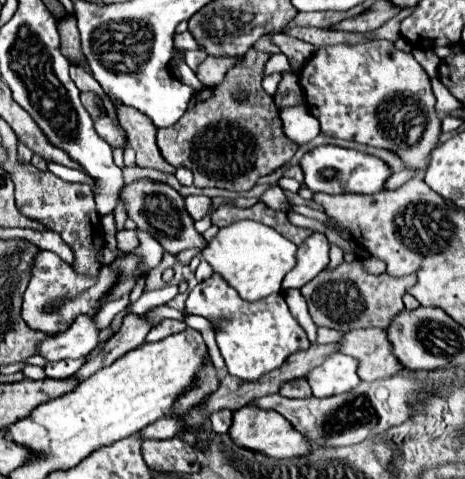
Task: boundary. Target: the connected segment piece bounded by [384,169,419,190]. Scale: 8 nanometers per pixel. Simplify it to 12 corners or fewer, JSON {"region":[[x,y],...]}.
{"region":[[403,169],[394,173],[384,185],[395,190],[419,172]]}

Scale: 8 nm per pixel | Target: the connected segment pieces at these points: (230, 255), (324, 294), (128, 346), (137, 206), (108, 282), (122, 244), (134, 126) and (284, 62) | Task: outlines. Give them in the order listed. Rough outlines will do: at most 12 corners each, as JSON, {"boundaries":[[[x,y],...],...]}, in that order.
{"boundaries":[[[244,220],[202,258],[244,300],[282,290],[296,244]],[[324,270],[300,290],[316,326],[386,330],[412,274]],[[136,314],[104,346],[108,364],[144,342],[150,324]],[[166,182],[126,184],[120,202],[166,252],[202,250],[184,198]],[[54,252],[36,256],[22,318],[62,332],[92,314],[116,272],[76,274]],[[120,230],[116,234],[118,248],[130,252],[138,246],[134,230]],[[120,108],[118,120],[138,166],[170,174],[154,142],[156,126],[136,108]],[[284,54],[268,60],[264,76],[274,72],[292,70]]]}

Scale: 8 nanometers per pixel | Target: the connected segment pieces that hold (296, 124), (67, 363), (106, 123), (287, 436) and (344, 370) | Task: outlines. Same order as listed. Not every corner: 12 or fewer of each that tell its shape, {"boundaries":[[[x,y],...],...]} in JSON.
{"boundaries":[[[306,106],[280,108],[284,134],[298,146],[320,134]],[[58,360],[44,366],[46,378],[68,378],[86,360]],[[110,118],[94,122],[96,132],[110,146],[124,146],[124,130]],[[276,410],[234,412],[230,436],[270,458],[312,452]],[[332,354],[308,384],[318,398],[350,392],[360,384],[356,360]]]}

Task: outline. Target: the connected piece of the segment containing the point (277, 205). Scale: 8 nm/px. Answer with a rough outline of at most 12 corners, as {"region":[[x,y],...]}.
{"region":[[280,186],[260,196],[274,210],[288,210],[288,200]]}

